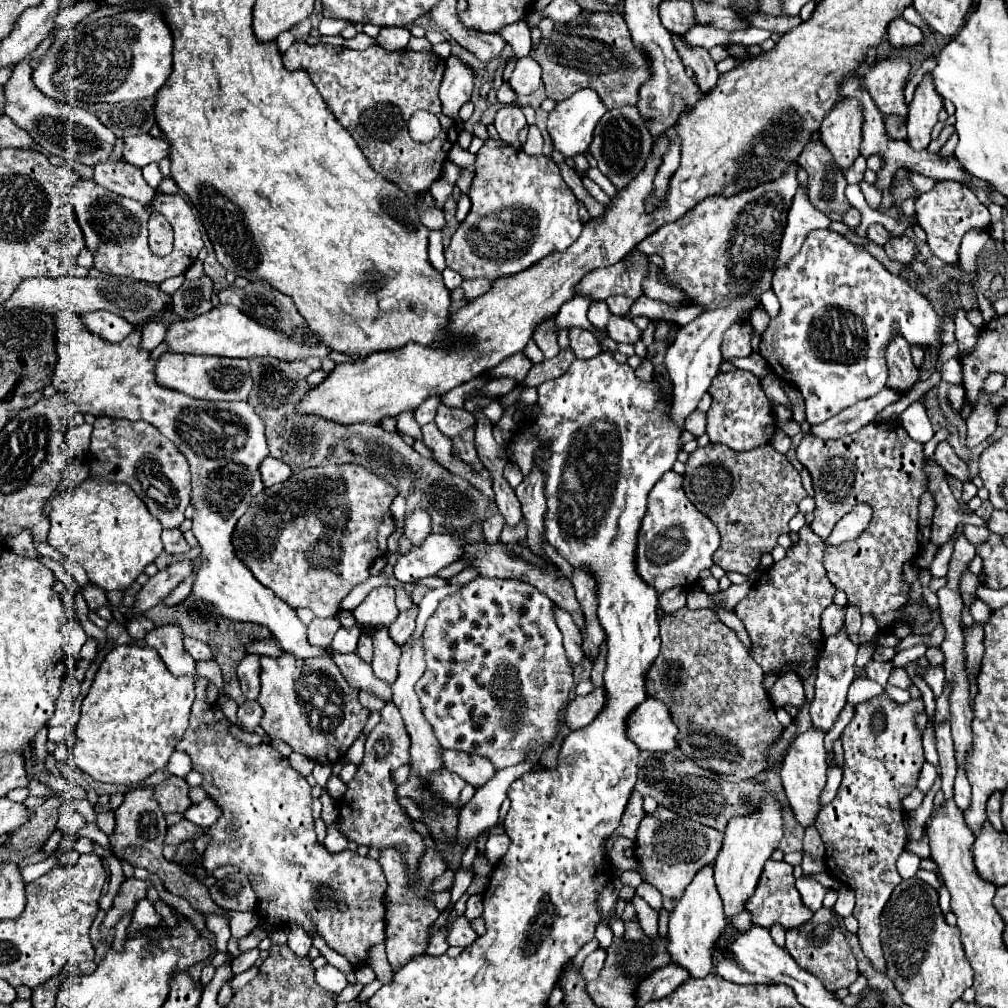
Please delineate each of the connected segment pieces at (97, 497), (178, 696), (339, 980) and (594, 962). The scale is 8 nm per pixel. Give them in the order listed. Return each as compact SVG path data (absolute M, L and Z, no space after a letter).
M87 477L83 483L59 493L51 501L49 521L51 529L47 543L67 559L79 563L87 571L89 581L105 591L125 591L163 551L159 537L161 523L125 483Z
M119 645L103 659L95 681L83 699L81 719L77 725L77 741L73 745L73 757L77 767L101 783L135 785L147 779L157 769L163 769L175 751L181 735L187 729L191 705L195 699L193 677L173 677L161 657L151 647Z
M325 965L323 969L317 969L315 977L317 977L317 983L319 983L323 989L335 991L335 993L341 993L341 991L349 985L347 975L345 975L343 971L335 969L333 965Z
M597 949L597 951L593 951L593 953L583 961L580 970L586 981L597 979L599 971L601 971L601 967L603 967L603 963L605 963L605 957L607 957L605 949Z

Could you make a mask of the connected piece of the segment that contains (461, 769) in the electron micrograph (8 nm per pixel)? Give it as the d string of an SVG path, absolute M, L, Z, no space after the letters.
M443 751L443 767L451 769L459 777L463 777L475 789L485 785L495 773L495 767L491 765L491 761L487 757L471 755L471 753L463 753L463 751Z

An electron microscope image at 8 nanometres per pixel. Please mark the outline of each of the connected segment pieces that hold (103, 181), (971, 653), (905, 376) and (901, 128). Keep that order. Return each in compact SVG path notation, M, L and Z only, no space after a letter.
M97 163L95 183L123 197L137 199L139 203L151 203L155 189L147 185L141 169L129 167L127 163Z
M973 625L971 629L965 631L965 653L967 653L967 673L971 679L977 677L979 671L979 661L983 659L983 627Z
M897 335L897 339L893 339L893 343L889 345L887 365L889 365L887 387L897 391L899 395L905 395L915 385L919 369L913 365L909 345L905 343L905 339L901 339L901 335Z
M886 116L884 118L885 128L891 139L902 140L907 138L905 122L896 116Z

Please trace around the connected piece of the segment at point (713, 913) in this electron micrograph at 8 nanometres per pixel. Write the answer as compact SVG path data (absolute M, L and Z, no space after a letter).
M703 867L691 885L685 889L685 895L675 905L669 917L669 943L667 951L671 957L671 963L683 967L689 971L689 977L699 979L713 971L713 947L717 945L723 929L727 927L727 921L723 917L723 903L717 893L717 887L713 883L713 867Z

